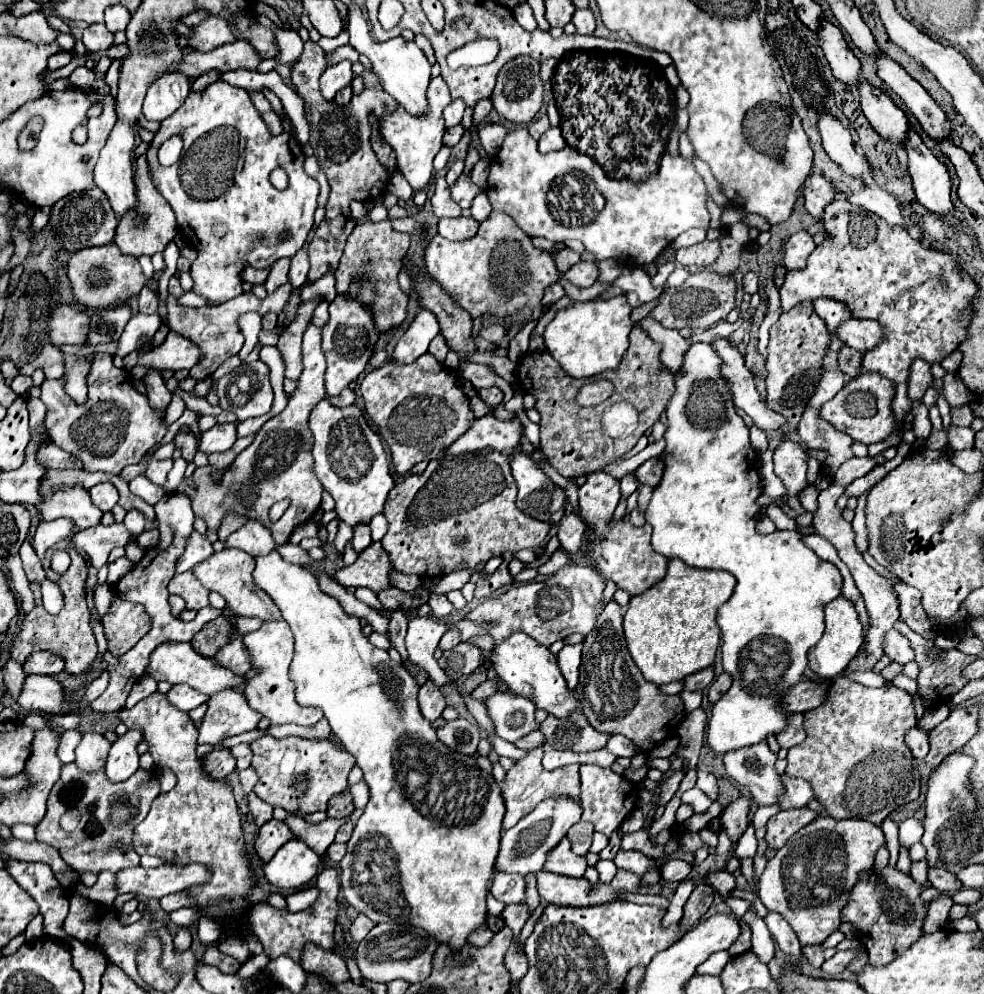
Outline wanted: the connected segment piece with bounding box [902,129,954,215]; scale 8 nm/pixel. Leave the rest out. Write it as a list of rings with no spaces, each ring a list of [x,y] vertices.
[[[908,129],[902,149],[908,155],[908,171],[918,203],[940,215],[946,215],[948,209],[954,209],[950,201],[950,175],[946,165],[934,157],[914,129]]]

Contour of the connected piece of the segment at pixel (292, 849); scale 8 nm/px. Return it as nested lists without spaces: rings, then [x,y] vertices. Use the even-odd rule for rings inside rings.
[[[292,839],[264,865],[264,877],[270,885],[282,891],[300,891],[314,883],[320,857],[306,843]]]

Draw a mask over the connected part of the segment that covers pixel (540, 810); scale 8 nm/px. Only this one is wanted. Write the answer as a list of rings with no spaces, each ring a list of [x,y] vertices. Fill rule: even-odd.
[[[544,799],[530,815],[520,819],[512,829],[502,833],[502,845],[500,853],[496,857],[496,871],[508,871],[508,873],[538,873],[544,869],[548,853],[566,837],[568,829],[580,821],[582,809],[580,805],[572,803],[572,799]]]

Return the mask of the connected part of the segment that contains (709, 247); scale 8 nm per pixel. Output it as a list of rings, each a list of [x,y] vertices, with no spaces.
[[[702,241],[692,247],[684,247],[676,251],[676,261],[684,267],[696,265],[696,267],[710,267],[720,255],[720,243],[718,241]]]

